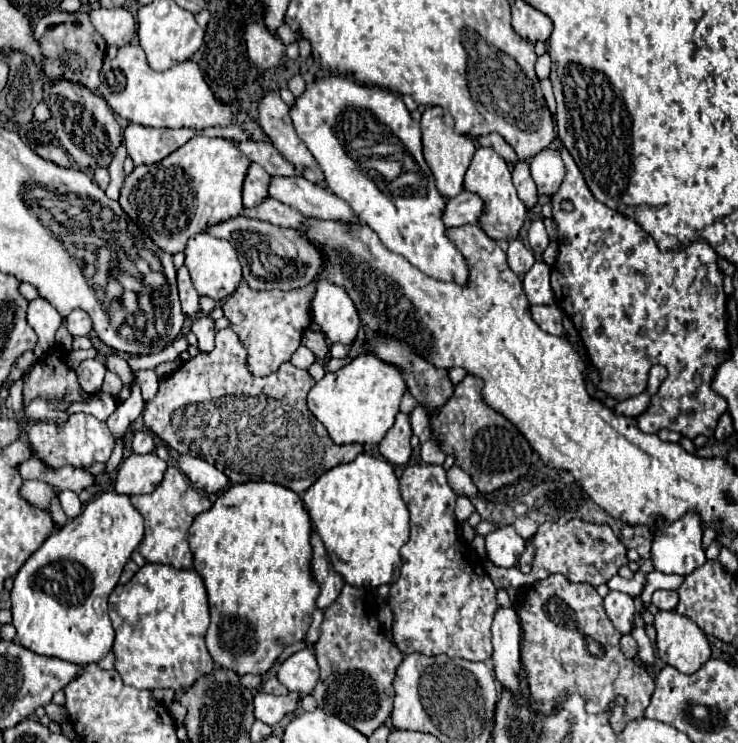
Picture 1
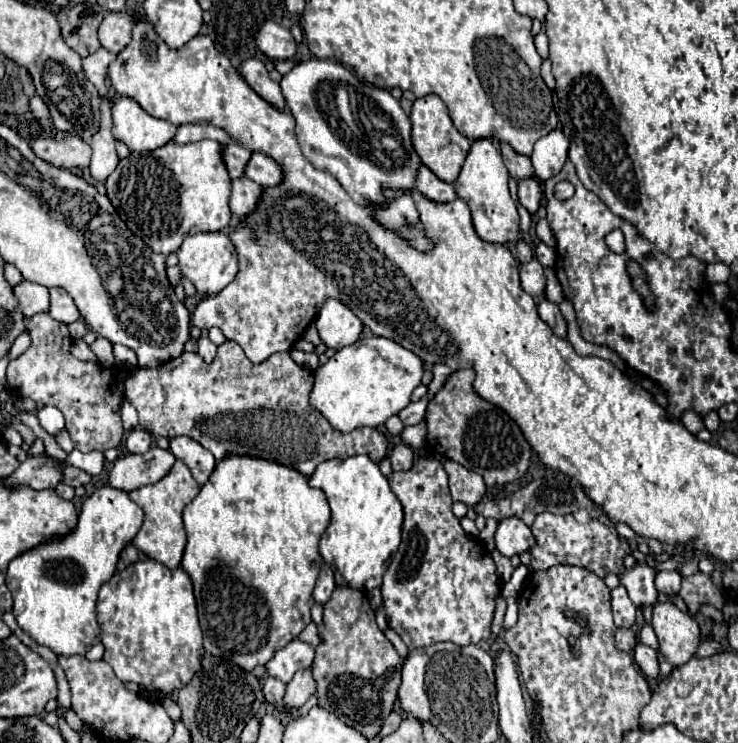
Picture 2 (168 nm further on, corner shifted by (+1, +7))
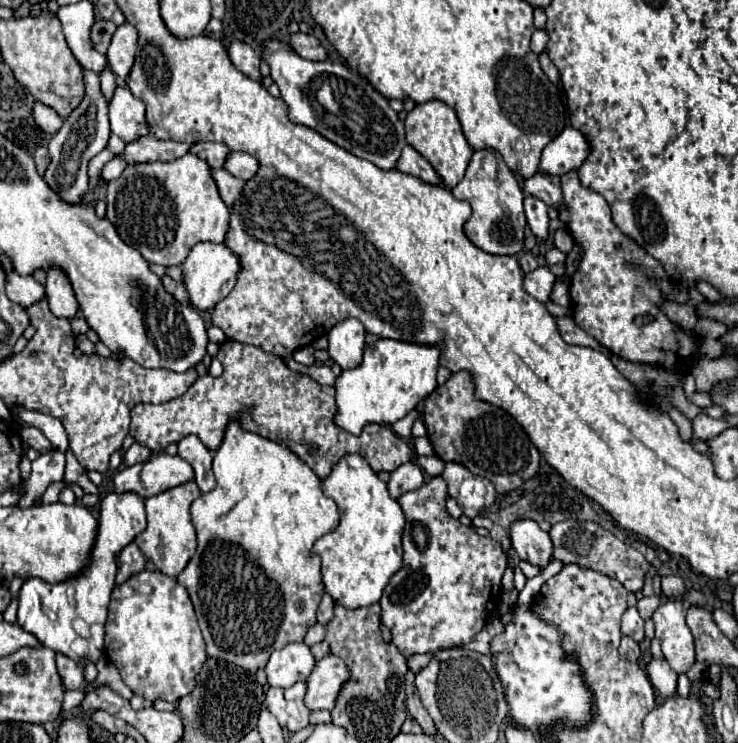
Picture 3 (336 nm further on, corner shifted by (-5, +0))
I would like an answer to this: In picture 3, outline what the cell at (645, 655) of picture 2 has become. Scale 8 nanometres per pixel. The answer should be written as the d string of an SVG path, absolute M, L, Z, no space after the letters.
M652 660L646 668L648 678L652 682L652 686L660 692L662 698L670 698L676 694L676 682L678 682L678 674L668 666L666 660Z

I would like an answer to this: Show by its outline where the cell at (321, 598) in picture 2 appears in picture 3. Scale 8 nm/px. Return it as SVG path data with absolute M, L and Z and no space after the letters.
M324 594L324 598L322 598L322 602L320 602L320 606L318 606L318 622L322 624L322 626L326 626L330 620L332 620L332 610L334 610L334 600L328 596L328 594Z

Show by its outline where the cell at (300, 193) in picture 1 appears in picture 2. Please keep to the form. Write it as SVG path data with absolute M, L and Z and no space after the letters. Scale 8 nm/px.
M254 153L246 167L246 177L256 181L262 187L276 187L284 179L284 171L280 163L270 159L264 153Z

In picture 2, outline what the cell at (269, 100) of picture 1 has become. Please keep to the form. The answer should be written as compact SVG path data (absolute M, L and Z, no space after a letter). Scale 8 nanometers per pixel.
M246 59L240 67L240 73L242 77L246 79L246 83L266 101L270 103L272 107L284 111L286 109L286 103L284 103L284 97L282 97L282 89L278 83L274 83L264 67L262 61L258 59Z

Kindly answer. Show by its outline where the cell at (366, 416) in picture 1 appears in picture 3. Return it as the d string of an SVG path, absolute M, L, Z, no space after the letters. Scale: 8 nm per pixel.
M380 338L374 346L368 346L364 350L362 364L354 370L344 370L336 380L334 388L338 412L334 422L350 434L360 434L360 430L370 422L394 424L396 420L404 418L436 388L440 346L444 346L444 342L420 346L390 338Z

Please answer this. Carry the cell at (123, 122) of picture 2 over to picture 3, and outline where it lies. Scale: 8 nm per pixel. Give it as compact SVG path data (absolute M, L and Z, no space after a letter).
M116 86L108 110L112 132L124 142L132 142L138 136L148 134L144 108L144 102L134 98L126 86Z

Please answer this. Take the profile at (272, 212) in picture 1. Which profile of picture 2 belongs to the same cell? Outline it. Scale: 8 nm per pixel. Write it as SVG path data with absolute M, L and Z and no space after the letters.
M246 177L232 181L232 197L230 197L230 211L236 217L250 215L254 211L254 203L258 203L258 195L262 195L262 187Z

